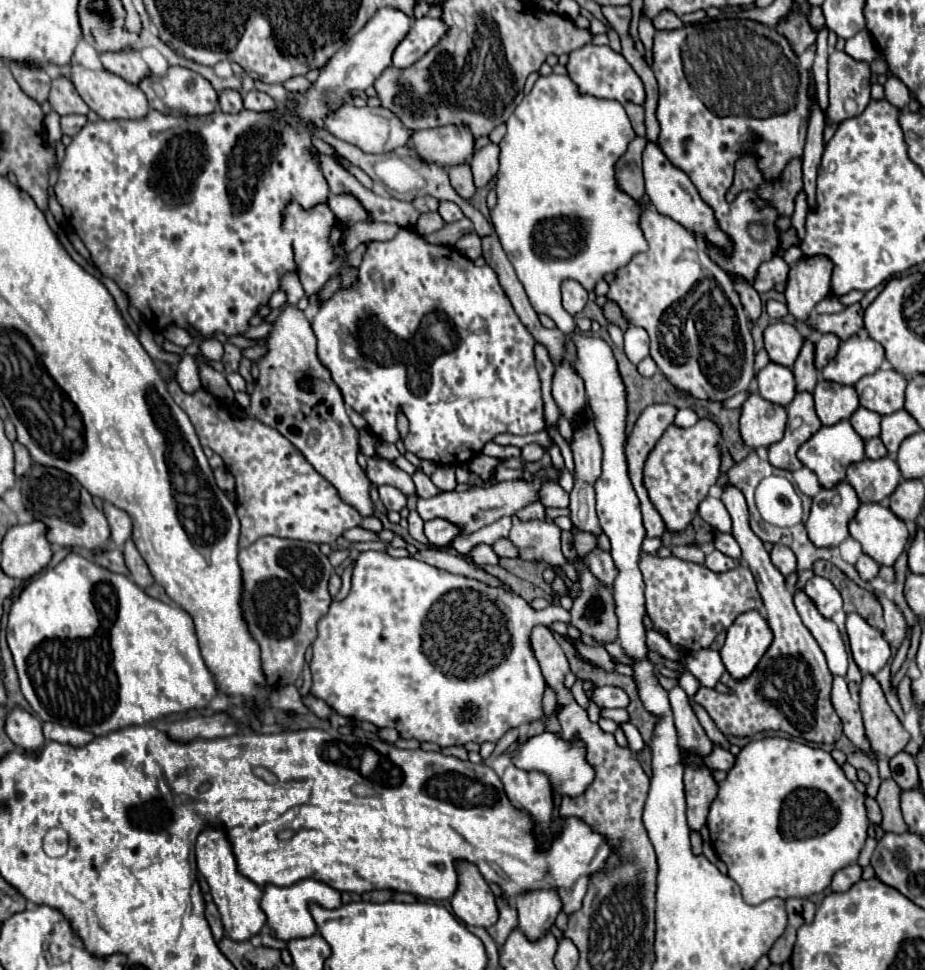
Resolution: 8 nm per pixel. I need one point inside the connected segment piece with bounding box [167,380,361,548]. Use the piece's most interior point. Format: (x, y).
(279, 493)

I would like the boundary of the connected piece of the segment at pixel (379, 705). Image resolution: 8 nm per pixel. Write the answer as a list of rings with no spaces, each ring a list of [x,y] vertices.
[[[367,550],[357,556],[355,568],[353,568],[351,590],[349,590],[347,598],[341,602],[333,600],[329,606],[329,612],[317,624],[319,634],[313,642],[313,658],[311,658],[311,674],[313,674],[311,694],[325,700],[341,716],[365,720],[365,722],[375,724],[377,728],[395,728],[399,732],[399,738],[415,738],[419,742],[435,742],[441,748],[443,746],[463,746],[467,742],[477,742],[477,744],[483,744],[487,740],[497,742],[505,732],[543,718],[543,702],[541,700],[543,700],[543,692],[545,692],[545,680],[541,676],[541,668],[537,666],[537,660],[533,658],[533,652],[529,650],[529,630],[537,622],[545,622],[545,626],[551,626],[553,622],[569,622],[569,612],[561,606],[549,606],[549,608],[537,612],[521,596],[509,594],[501,588],[491,588],[491,586],[485,586],[483,582],[449,574],[435,566],[419,562],[411,556],[391,558],[385,552]]]

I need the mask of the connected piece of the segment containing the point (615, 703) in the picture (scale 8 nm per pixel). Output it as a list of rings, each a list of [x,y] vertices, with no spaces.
[[[613,686],[595,688],[589,698],[599,708],[625,708],[629,704],[629,696],[621,688],[613,688]]]

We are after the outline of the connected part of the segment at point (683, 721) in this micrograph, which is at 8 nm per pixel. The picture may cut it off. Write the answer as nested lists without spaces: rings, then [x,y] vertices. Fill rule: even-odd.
[[[679,686],[673,688],[669,692],[669,700],[671,700],[673,718],[675,718],[675,728],[679,732],[679,746],[683,750],[695,750],[701,754],[709,754],[713,742],[707,738],[695,712],[687,704],[687,694],[683,692],[683,688]]]

